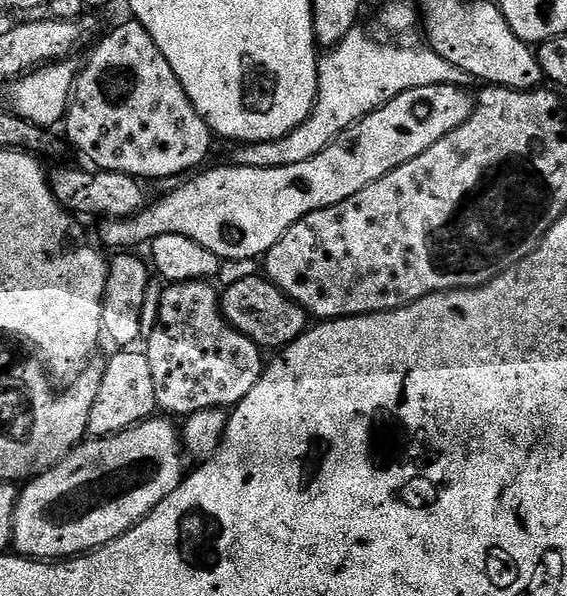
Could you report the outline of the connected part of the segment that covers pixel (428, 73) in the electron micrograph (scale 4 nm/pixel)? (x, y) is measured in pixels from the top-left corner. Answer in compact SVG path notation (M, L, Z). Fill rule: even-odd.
M354 28L340 44L320 55L317 63L319 88L311 116L299 128L274 142L241 144L231 158L232 165L255 168L283 168L287 164L303 164L327 148L347 128L375 112L383 104L395 100L411 88L435 84L464 87L467 76L451 60L443 60L434 50L421 46L392 46L376 42L367 31Z

